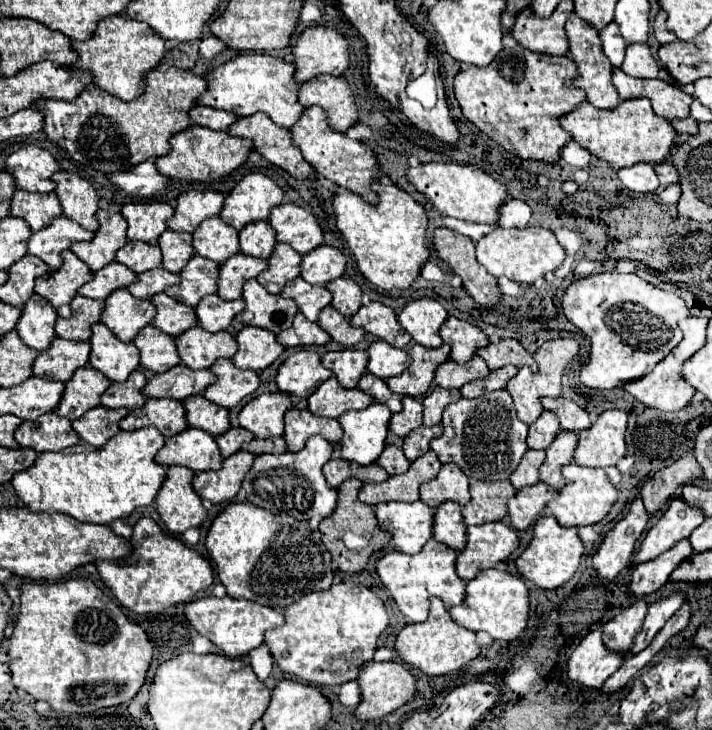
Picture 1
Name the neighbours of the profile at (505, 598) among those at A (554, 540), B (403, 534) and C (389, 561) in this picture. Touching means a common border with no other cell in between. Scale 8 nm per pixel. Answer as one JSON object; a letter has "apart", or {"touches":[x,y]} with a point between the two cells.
{"A":{"touches":[524,579]},"B":"apart","C":{"touches":[463,600]}}

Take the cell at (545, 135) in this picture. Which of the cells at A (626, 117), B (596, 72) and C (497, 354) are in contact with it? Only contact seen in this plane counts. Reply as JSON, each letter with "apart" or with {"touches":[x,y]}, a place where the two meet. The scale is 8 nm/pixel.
{"A":{"touches":[564,115]},"B":{"touches":[577,77]},"C":"apart"}

